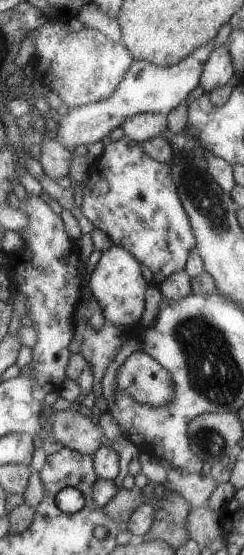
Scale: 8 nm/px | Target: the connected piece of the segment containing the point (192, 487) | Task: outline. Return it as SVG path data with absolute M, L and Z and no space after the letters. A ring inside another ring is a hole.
M171 470L165 486L185 495L195 508L207 507L209 499L220 485L211 472L182 474L179 470Z

